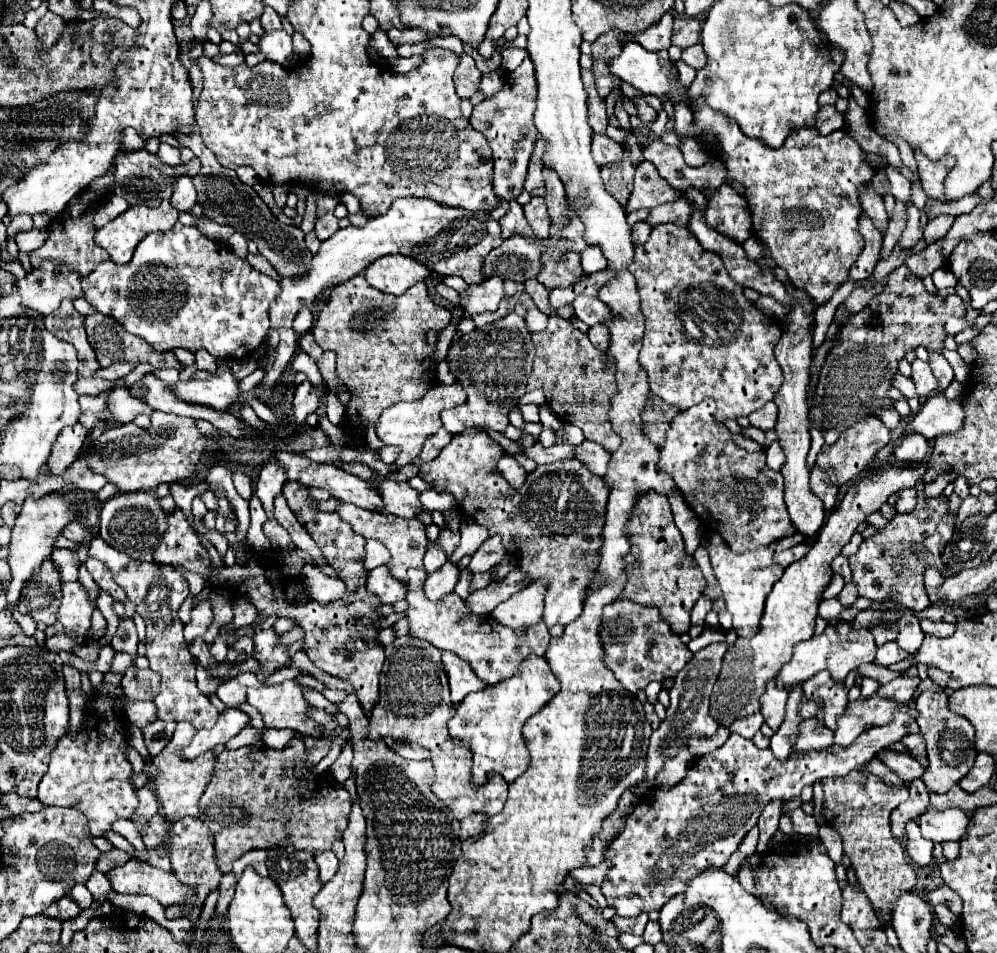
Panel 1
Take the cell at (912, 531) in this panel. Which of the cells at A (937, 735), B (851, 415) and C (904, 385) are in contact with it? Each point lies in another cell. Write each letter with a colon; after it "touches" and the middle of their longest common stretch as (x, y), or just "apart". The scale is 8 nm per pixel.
A: apart
B: apart
C: apart

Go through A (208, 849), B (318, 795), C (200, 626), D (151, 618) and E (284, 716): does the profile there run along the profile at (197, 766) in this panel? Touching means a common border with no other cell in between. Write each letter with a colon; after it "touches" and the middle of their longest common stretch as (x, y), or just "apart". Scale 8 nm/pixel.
A: touches (184, 816)
B: touches (206, 787)
C: apart
D: touches (188, 723)
E: apart

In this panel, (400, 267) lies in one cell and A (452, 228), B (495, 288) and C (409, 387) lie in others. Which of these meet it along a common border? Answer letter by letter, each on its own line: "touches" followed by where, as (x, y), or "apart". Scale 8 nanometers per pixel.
A: touches (403, 255)
B: apart
C: touches (387, 292)

